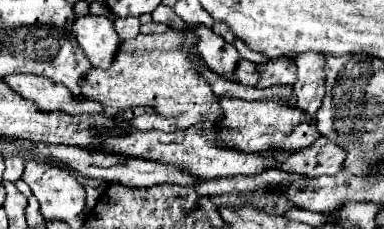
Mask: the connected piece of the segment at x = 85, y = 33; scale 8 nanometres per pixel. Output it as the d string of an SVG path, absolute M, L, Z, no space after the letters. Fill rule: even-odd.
M77 16L71 24L71 32L93 66L105 68L113 62L113 54L117 52L121 40L113 28L113 22L105 16Z

